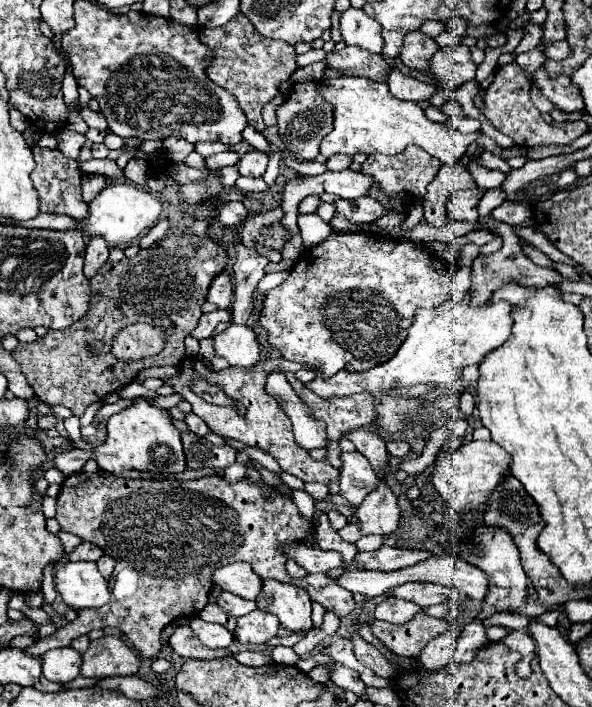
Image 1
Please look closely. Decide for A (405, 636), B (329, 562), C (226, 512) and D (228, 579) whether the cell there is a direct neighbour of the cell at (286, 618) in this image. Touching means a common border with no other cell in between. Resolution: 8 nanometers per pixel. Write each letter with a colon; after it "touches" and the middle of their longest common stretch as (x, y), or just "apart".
A: apart
B: apart
C: touches (290, 584)
D: touches (259, 590)

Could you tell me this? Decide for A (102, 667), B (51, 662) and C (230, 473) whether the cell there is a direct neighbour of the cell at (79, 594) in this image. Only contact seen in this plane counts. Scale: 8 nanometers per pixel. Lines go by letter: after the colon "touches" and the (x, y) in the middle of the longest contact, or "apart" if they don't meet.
A: apart
B: apart
C: apart

